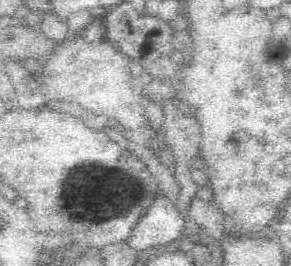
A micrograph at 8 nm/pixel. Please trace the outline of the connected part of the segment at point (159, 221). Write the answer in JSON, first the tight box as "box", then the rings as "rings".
{"box":[130,194,186,250],"rings":[[[164,194],[158,196],[156,204],[134,228],[130,236],[130,246],[134,246],[136,250],[150,250],[180,242],[186,232],[186,220],[182,218],[178,209]]]}

